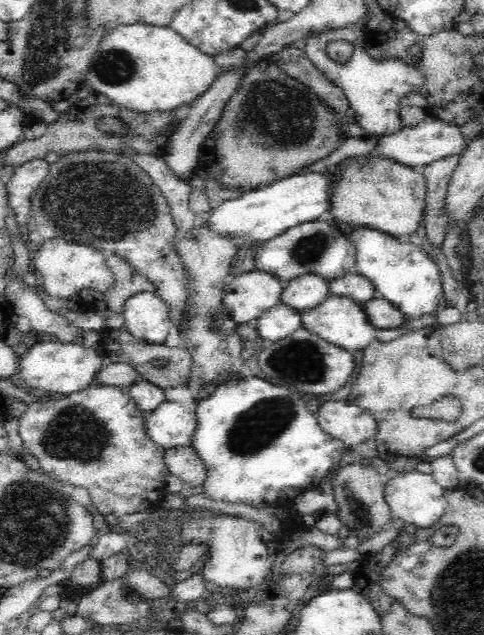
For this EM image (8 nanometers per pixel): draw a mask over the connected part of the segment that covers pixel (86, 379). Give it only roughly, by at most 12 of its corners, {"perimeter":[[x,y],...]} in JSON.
{"perimeter":[[36,341],[22,354],[30,388],[73,394],[95,382],[103,351]]}

